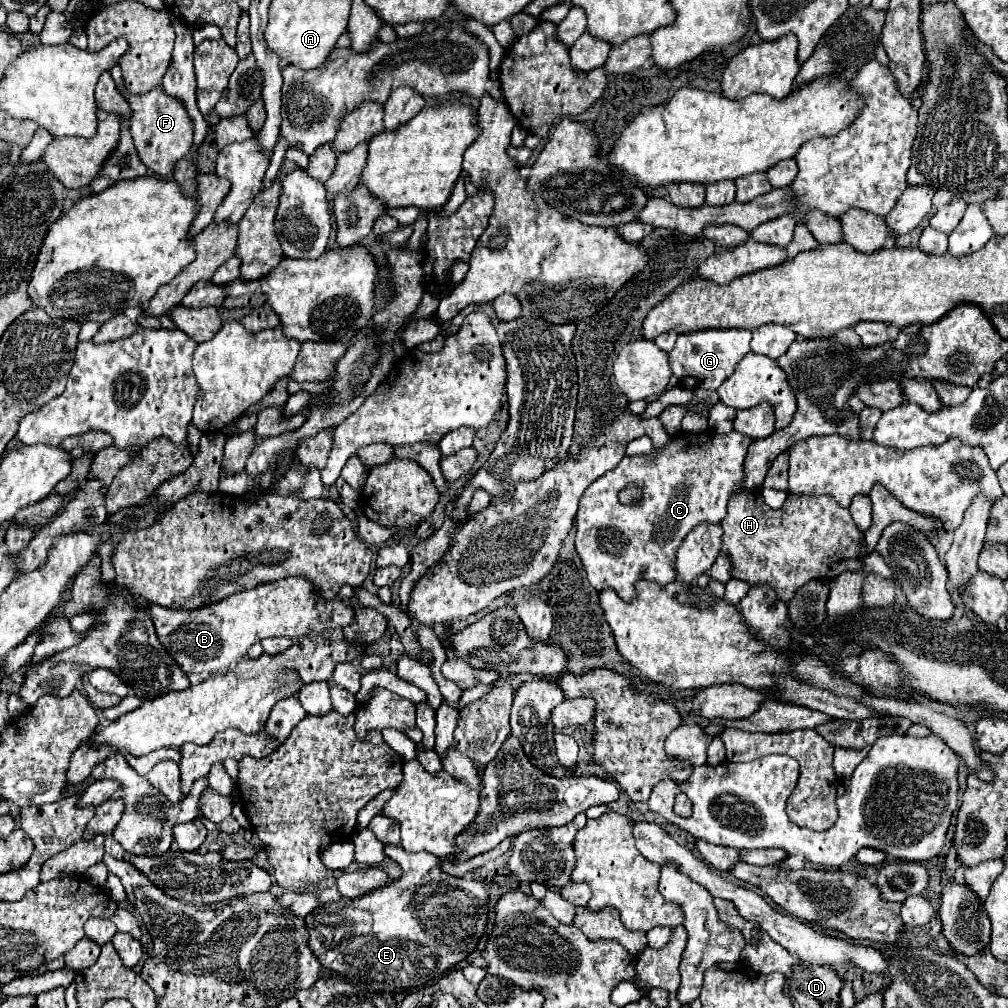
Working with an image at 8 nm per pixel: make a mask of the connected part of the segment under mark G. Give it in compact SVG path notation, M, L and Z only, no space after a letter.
M696 330L684 332L678 336L674 350L670 352L670 366L674 376L678 378L680 386L684 388L704 388L704 390L718 390L718 386L734 372L734 366L750 352L750 330Z

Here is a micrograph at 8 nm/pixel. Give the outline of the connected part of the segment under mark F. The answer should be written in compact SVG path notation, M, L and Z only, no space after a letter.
M118 66L112 68L112 78L116 82L116 90L128 100L130 110L132 110L132 124L130 124L130 134L134 140L134 146L138 150L140 160L146 164L146 168L150 168L156 176L170 176L170 172L174 170L174 164L184 158L190 148L192 148L192 118L188 116L188 112L184 112L184 106L180 104L180 100L172 100L172 96L164 94L162 88L152 88L146 94L134 96L128 94L122 86L122 72Z

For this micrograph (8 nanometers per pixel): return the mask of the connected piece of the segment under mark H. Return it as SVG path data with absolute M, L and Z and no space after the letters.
M760 490L756 492L738 492L732 494L728 502L728 514L720 522L724 528L722 536L722 552L726 552L732 560L732 576L756 584L772 584L780 600L790 602L798 588L802 588L810 580L832 580L840 572L860 572L860 548L864 540L864 532L854 524L848 508L842 508L832 500L832 496L796 496L790 494L780 510L772 510L764 500Z

